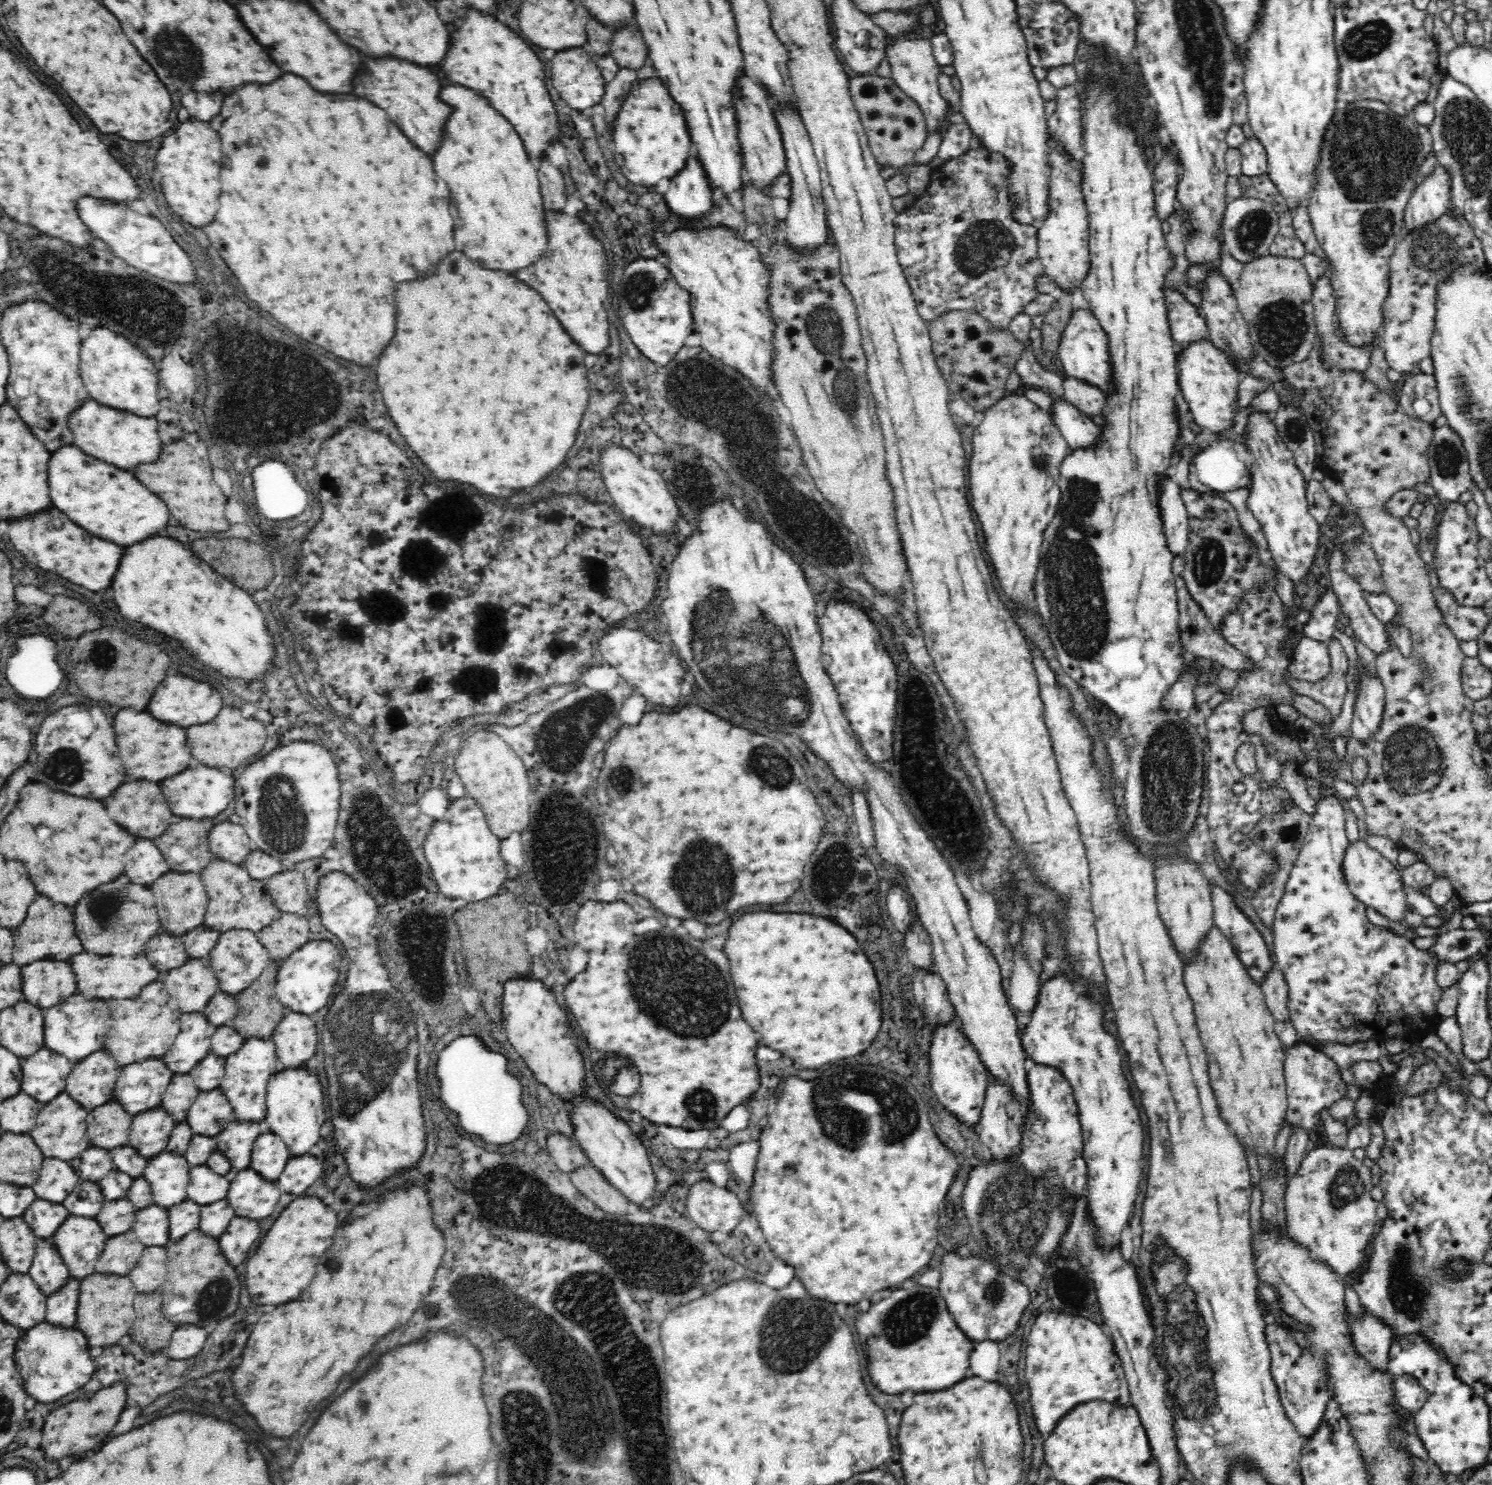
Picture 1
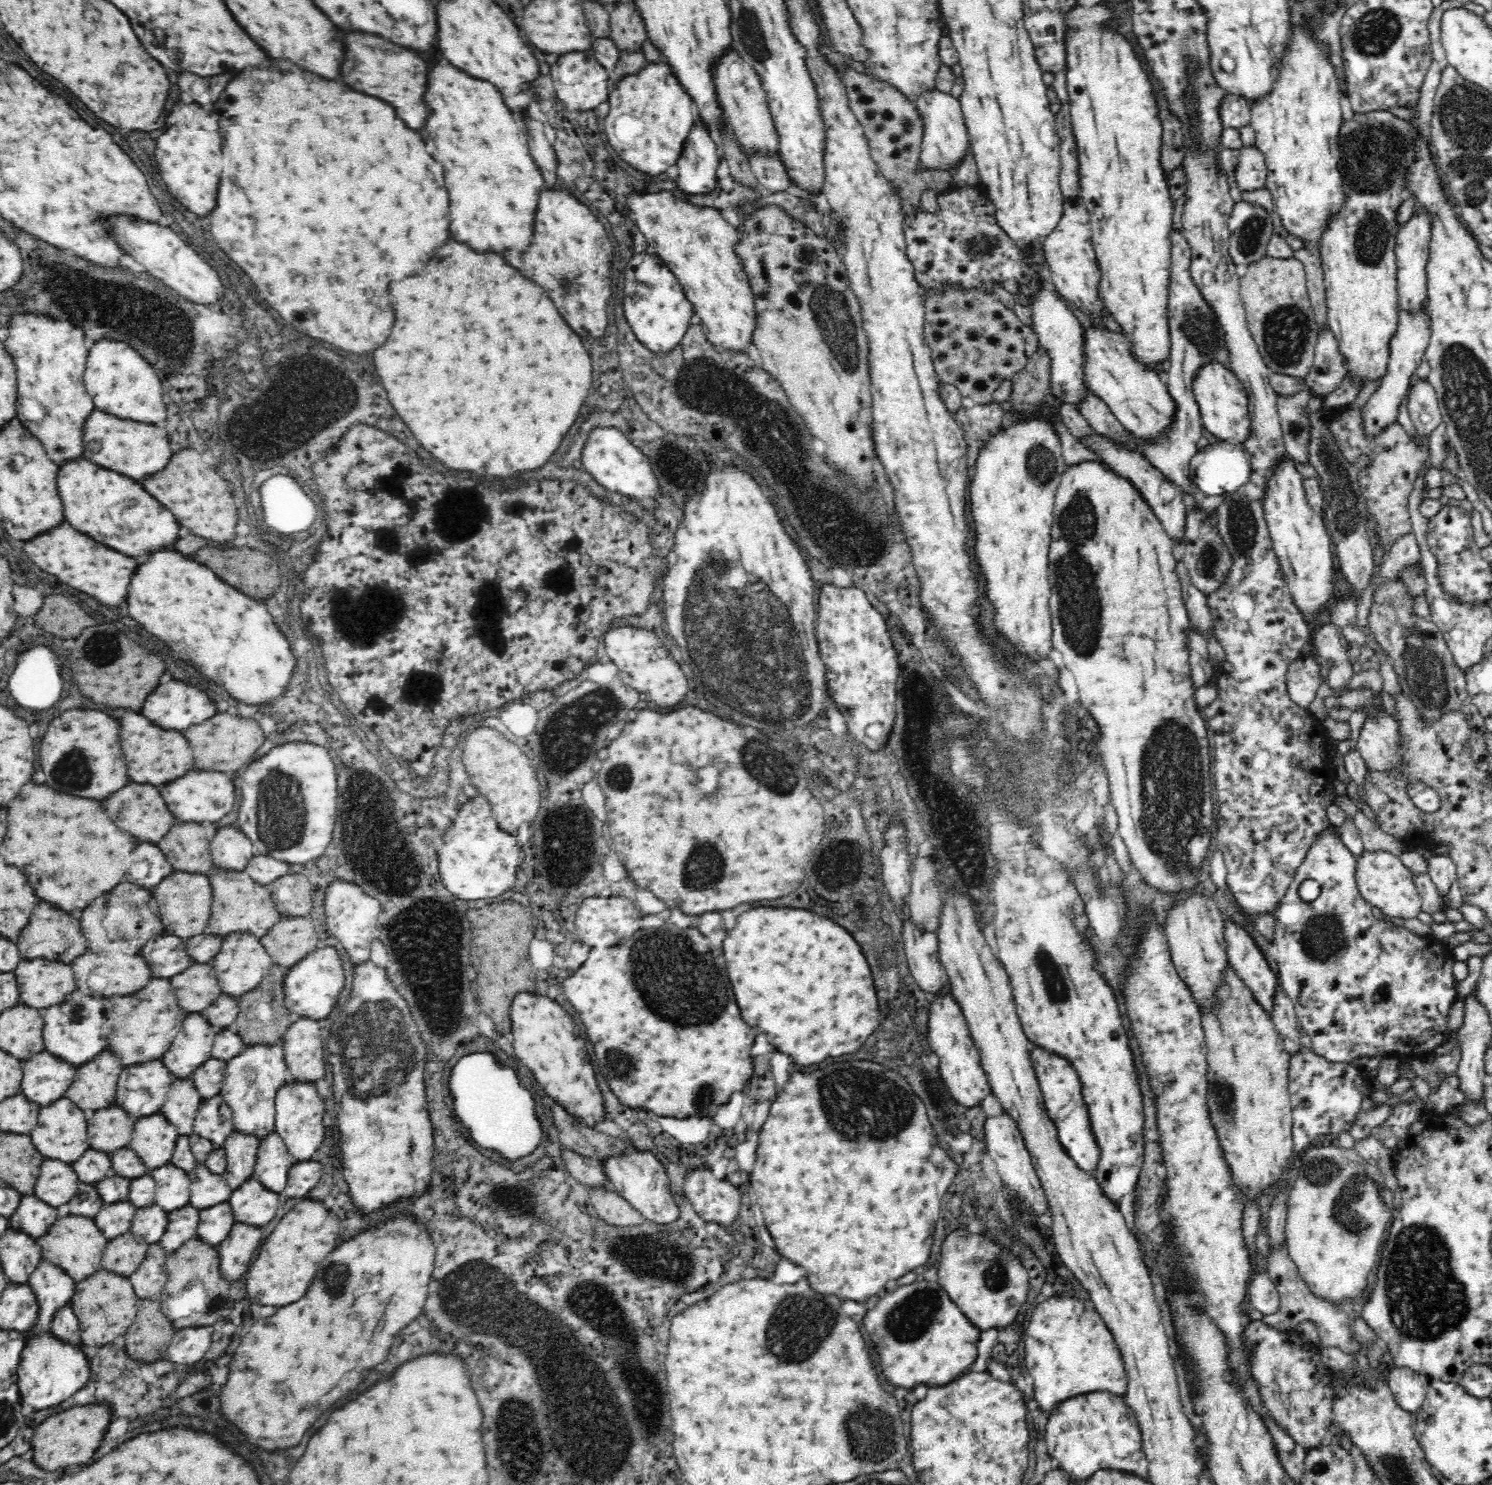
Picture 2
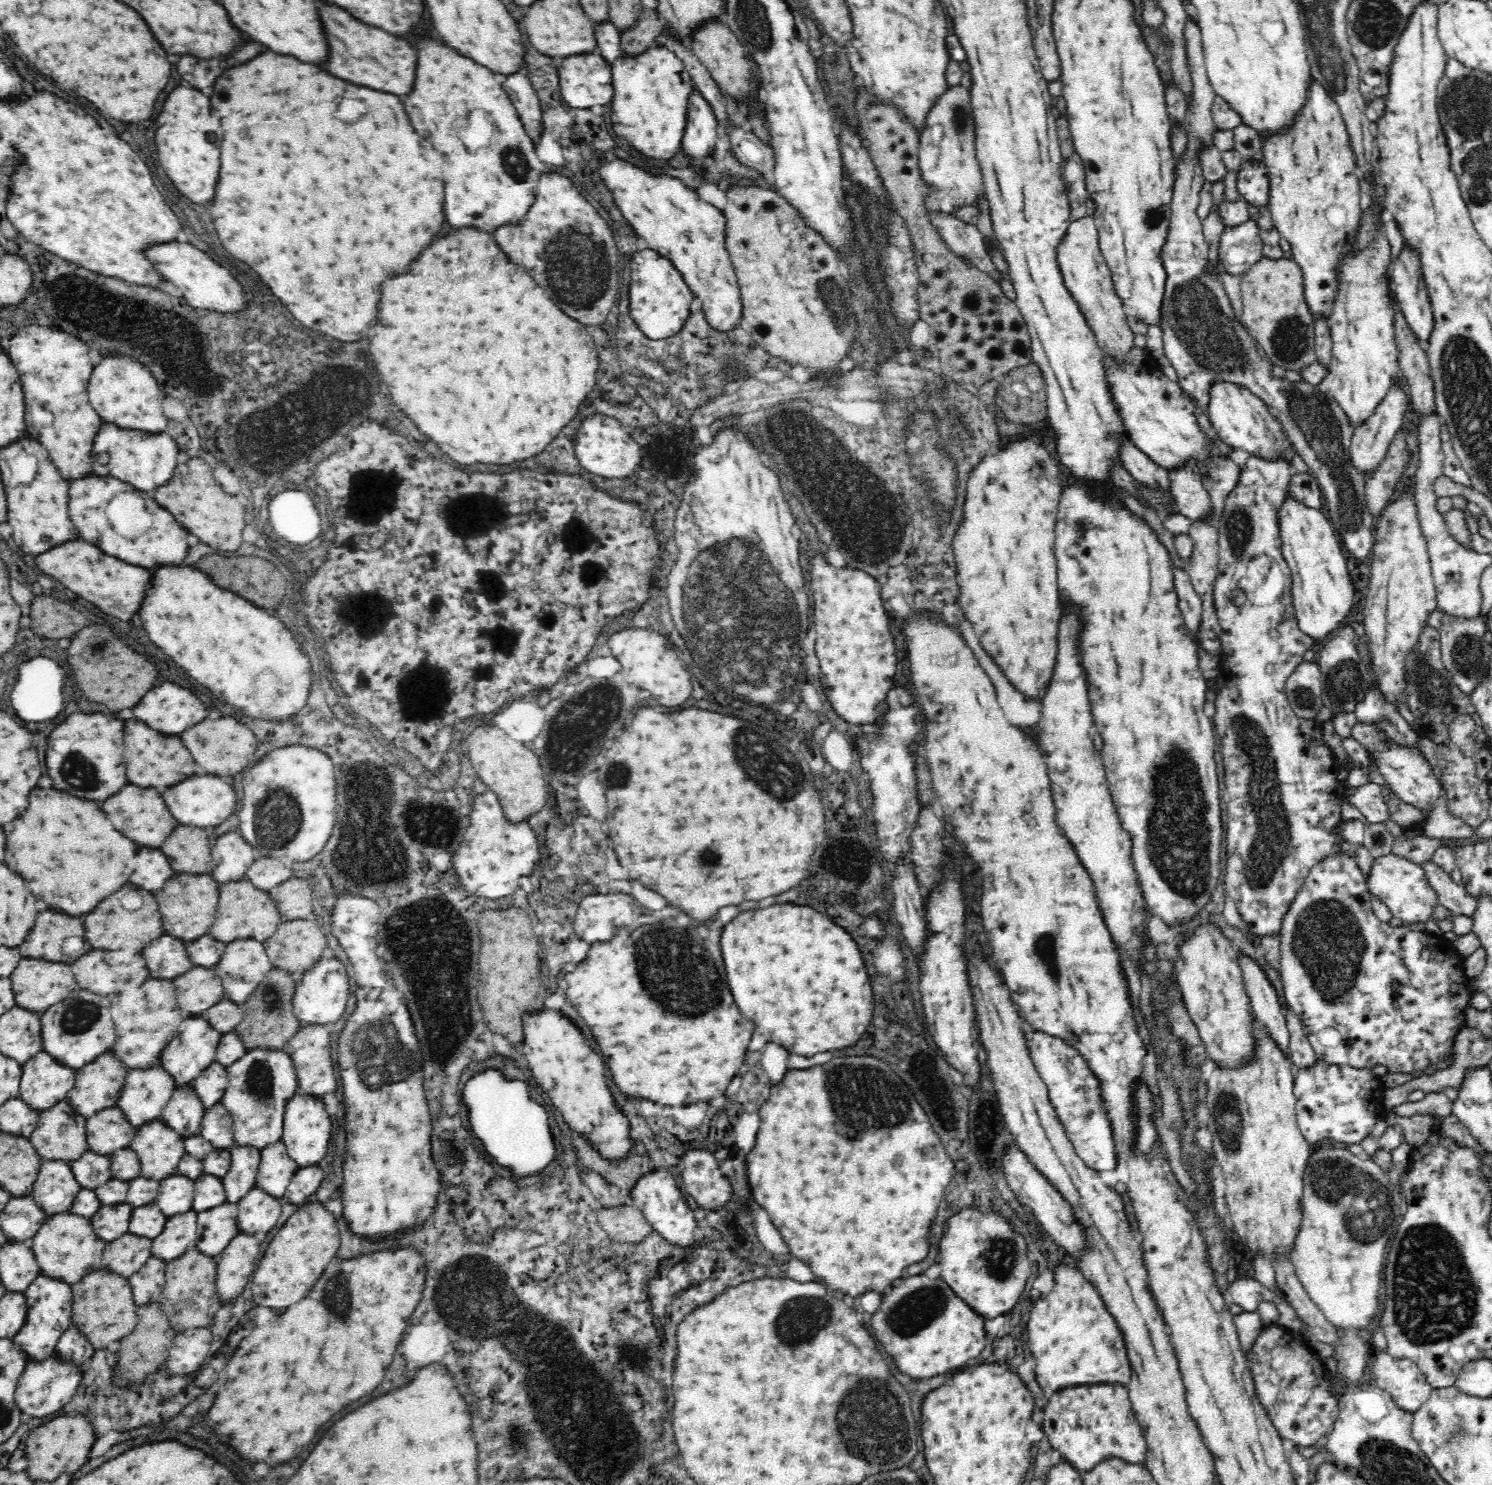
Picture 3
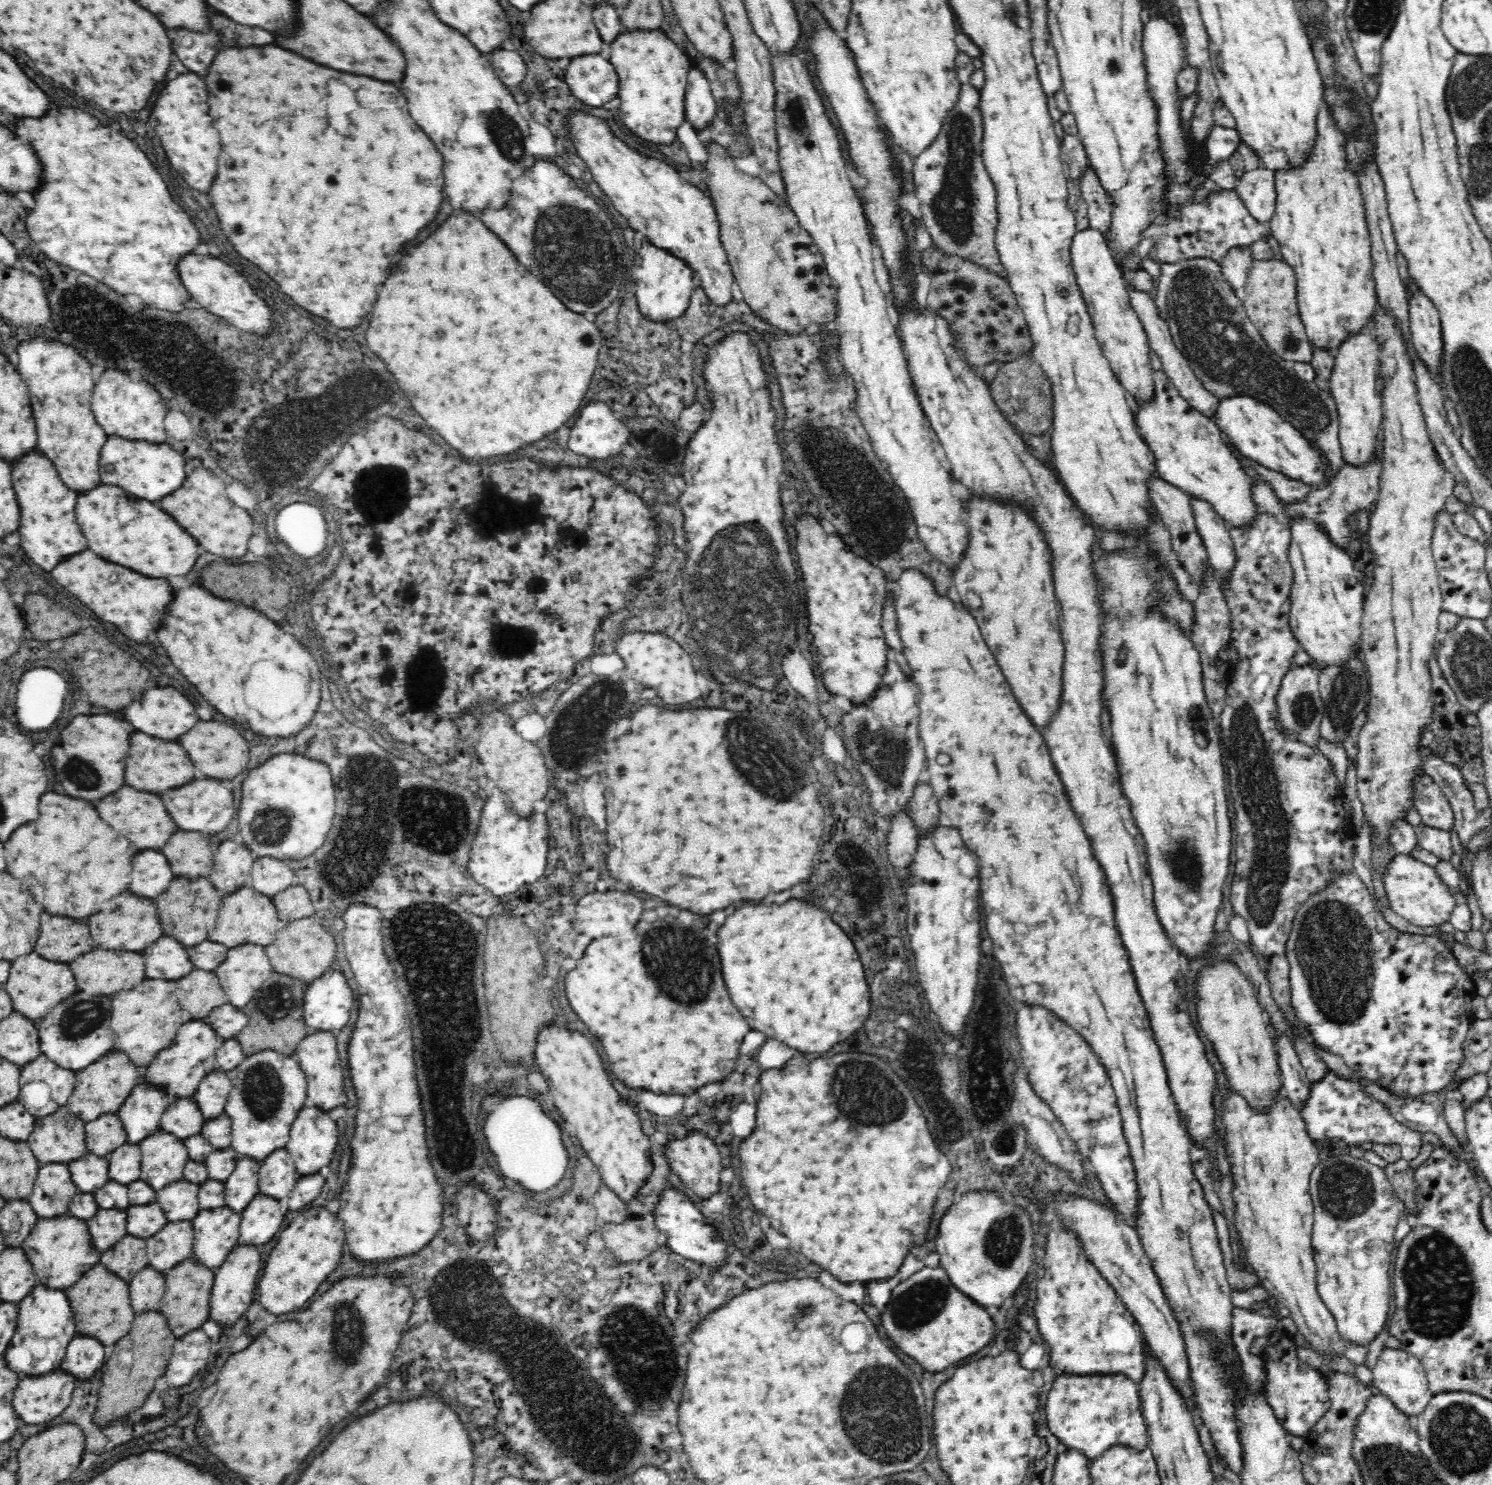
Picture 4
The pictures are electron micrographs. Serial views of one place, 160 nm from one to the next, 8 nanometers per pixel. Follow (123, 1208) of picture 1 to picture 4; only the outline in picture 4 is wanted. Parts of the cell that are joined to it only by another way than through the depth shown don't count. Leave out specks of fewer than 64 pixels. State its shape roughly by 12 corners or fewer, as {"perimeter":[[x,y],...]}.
{"perimeter":[[102,1210],[88,1222],[104,1254],[126,1236],[126,1212]]}

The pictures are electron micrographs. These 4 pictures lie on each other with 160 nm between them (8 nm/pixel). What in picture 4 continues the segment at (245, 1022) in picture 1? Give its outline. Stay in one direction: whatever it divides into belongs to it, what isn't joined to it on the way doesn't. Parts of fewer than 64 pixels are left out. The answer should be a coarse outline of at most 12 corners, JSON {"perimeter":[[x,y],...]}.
{"perimeter":[[273,972],[242,1010],[246,1057],[286,1056],[314,1034],[308,983]]}

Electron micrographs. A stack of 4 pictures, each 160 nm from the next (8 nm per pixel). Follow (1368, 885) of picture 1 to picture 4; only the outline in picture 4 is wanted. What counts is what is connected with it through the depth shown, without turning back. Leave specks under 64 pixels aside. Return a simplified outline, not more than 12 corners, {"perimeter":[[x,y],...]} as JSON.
{"perimeter":[[1398,854],[1384,888],[1392,911],[1420,928],[1459,903],[1436,868]]}

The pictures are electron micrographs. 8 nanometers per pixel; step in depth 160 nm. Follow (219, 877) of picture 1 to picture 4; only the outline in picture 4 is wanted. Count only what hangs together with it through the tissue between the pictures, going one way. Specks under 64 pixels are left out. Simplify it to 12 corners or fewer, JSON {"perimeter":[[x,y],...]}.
{"perimeter":[[251,886],[222,899],[210,940],[268,947],[280,924],[271,897]]}

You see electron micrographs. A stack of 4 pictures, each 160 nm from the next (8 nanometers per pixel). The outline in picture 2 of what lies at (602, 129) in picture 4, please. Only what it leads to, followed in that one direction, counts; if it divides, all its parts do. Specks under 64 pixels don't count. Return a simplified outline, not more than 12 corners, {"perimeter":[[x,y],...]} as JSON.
{"perimeter":[[626,194],[706,338],[748,352],[754,295],[720,211]]}

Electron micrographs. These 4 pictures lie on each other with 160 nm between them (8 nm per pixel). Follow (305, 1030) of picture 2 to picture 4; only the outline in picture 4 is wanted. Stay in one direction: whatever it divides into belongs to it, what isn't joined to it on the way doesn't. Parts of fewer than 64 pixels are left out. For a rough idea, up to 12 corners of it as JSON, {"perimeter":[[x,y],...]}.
{"perimeter":[[314,1030],[295,1053],[305,1106],[326,1113],[348,1100],[332,1032]]}

